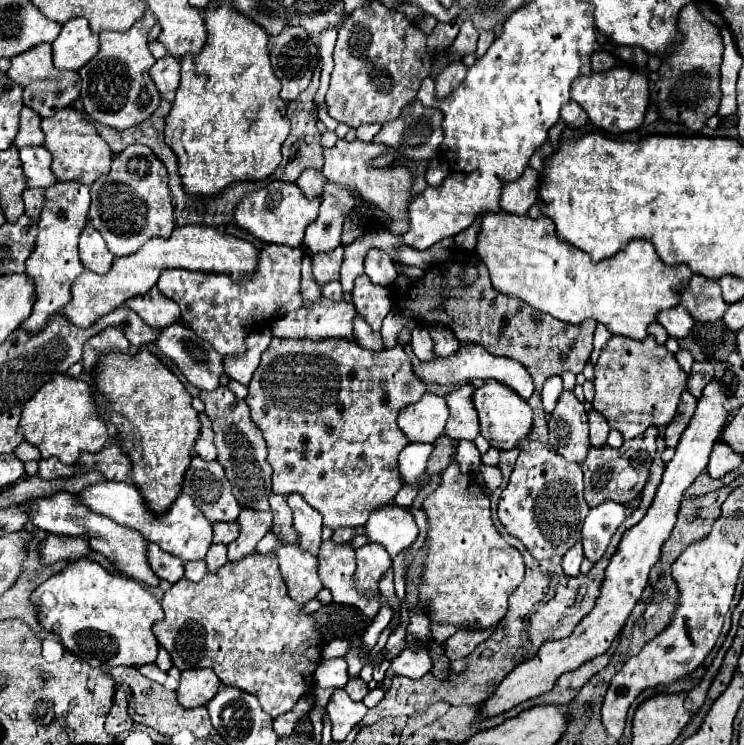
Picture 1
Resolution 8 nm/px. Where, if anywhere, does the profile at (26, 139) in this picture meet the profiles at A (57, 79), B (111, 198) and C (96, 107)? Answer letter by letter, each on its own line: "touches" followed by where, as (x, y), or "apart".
A: touches (33, 110)
B: apart
C: apart

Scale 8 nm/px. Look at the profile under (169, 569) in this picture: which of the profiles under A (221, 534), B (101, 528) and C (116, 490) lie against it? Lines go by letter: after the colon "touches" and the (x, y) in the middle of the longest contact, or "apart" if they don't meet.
A: apart
B: touches (149, 563)
C: touches (166, 552)

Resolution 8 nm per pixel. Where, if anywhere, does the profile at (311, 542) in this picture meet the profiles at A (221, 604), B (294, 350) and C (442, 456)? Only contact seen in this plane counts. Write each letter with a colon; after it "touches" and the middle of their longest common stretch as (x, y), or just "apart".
A: apart
B: touches (310, 505)
C: apart

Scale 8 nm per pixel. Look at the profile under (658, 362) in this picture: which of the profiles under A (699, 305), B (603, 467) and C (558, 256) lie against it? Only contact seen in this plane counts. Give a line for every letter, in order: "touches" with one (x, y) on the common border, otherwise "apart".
A: apart
B: touches (643, 431)
C: touches (629, 337)

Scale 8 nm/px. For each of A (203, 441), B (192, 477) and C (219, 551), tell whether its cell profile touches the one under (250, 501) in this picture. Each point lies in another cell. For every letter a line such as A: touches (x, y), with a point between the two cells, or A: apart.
A: touches (213, 432)
B: touches (229, 483)
C: apart

